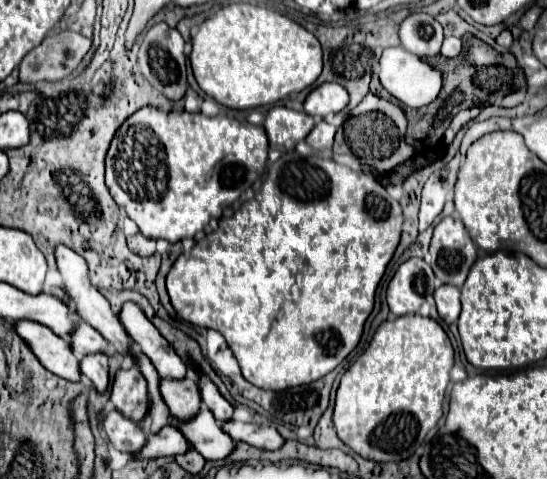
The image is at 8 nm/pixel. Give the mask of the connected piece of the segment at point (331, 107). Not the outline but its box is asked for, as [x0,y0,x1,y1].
[304,82,350,118]

